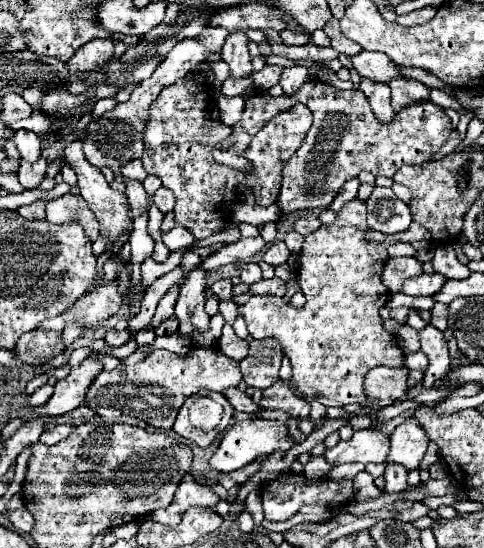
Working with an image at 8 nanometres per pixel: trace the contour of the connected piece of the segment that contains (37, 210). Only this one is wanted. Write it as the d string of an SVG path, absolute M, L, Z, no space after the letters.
M39 200L31 206L21 206L17 212L19 212L19 216L23 216L27 220L43 220L45 218L45 204L47 204L45 200Z

